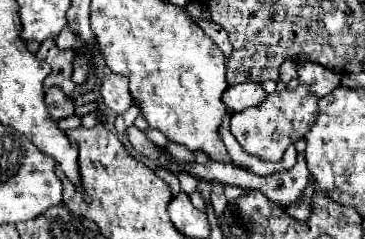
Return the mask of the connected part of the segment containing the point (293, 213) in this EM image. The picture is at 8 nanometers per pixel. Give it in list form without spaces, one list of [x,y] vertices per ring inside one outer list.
[[[302,201],[300,205],[298,205],[298,203],[296,203],[296,205],[290,205],[290,207],[286,209],[286,213],[288,213],[290,217],[294,217],[296,221],[308,221],[308,219],[310,219],[310,213],[312,213],[310,207],[308,207],[308,203],[310,203],[310,201]]]

